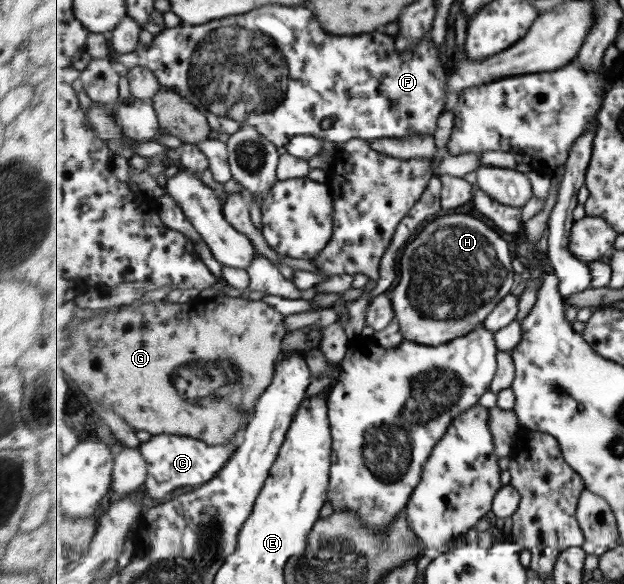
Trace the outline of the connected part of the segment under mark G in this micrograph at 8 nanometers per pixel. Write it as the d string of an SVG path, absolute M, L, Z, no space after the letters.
M220 295L212 300L205 301L197 297L191 301L186 303L178 302L173 303L168 300L156 300L153 302L146 302L144 305L129 305L122 306L118 308L111 308L109 311L98 311L96 315L90 319L82 319L79 317L78 311L73 308L70 311L68 316L68 320L66 322L67 327L69 328L70 341L72 341L72 346L70 346L70 351L67 351L64 355L64 359L62 361L63 364L63 376L69 378L73 385L77 388L78 391L82 392L90 401L92 401L91 405L94 402L100 402L104 404L107 408L110 408L112 411L119 413L134 429L137 431L149 431L152 436L159 436L164 434L170 435L178 435L182 437L192 437L197 438L200 441L205 441L208 445L228 445L231 441L235 441L238 435L238 441L241 440L241 436L239 435L239 431L241 429L245 429L249 426L251 422L252 415L256 412L256 403L259 398L266 392L266 389L270 388L270 385L273 384L274 377L276 376L276 365L277 361L282 357L282 343L285 341L285 337L288 335L286 332L286 314L282 314L278 312L278 310L270 303L266 303L262 300L251 300L250 297L242 298L242 297L228 297Z

